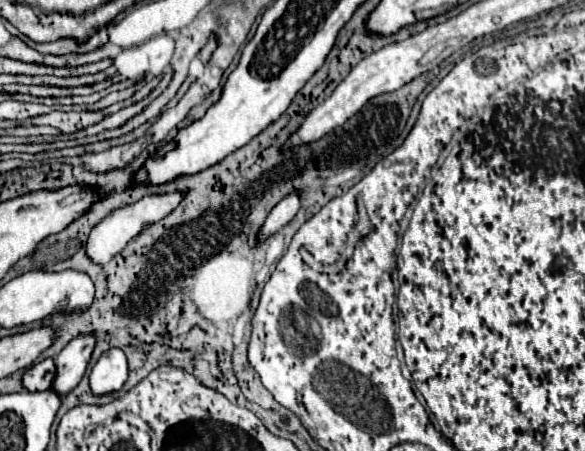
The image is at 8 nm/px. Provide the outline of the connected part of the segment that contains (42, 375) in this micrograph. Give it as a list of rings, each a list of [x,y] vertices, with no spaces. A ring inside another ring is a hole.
[[[44,359],[40,363],[34,363],[30,369],[24,371],[22,375],[22,385],[24,389],[36,393],[36,391],[48,391],[52,385],[52,379],[56,375],[56,367],[52,359]]]

